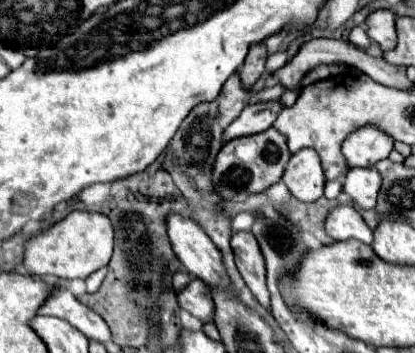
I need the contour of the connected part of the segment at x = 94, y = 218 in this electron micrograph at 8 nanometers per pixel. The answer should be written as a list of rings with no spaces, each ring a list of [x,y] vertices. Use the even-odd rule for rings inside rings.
[[[71,211],[65,219],[39,235],[27,239],[23,265],[29,275],[55,275],[59,279],[87,279],[97,269],[105,267],[113,253],[113,227],[107,215]]]

